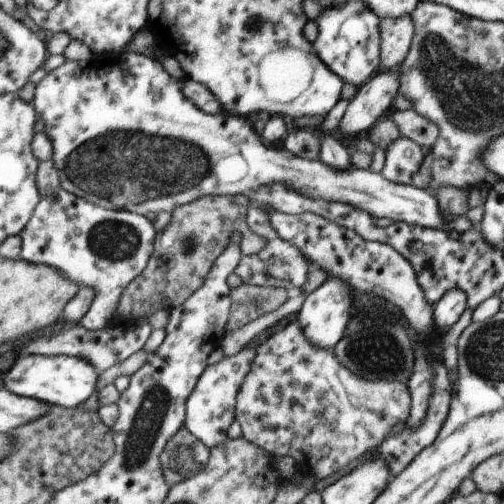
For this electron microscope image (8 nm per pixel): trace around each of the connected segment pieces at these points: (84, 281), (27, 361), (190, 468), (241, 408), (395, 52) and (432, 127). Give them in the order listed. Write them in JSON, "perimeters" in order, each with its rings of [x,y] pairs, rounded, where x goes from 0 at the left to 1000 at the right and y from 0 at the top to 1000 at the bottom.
{"perimeters":[[[[123,373],[107,385],[89,389],[67,413],[67,421],[38,464],[44,476],[42,512],[63,524],[99,528],[139,560],[147,560],[159,571],[179,567],[187,575],[187,599],[175,611],[159,643],[175,655],[210,655],[218,651],[224,635],[232,633],[230,615],[234,599],[250,567],[282,544],[304,500],[306,480],[312,470],[306,442],[292,431],[266,425],[256,417],[226,417],[220,411],[187,409],[173,395],[155,393]]],[[[60,700],[40,704],[6,756],[16,776],[28,782],[63,788],[129,812],[145,812],[187,782],[194,762],[194,740],[187,734],[187,726],[165,710]]],[[[367,845],[329,879],[317,901],[321,940],[333,966],[381,948],[413,921],[415,889]]],[[[589,635],[569,641],[552,663],[512,688],[496,738],[472,772],[466,802],[466,833],[480,849],[480,867],[544,909],[575,905],[587,919],[599,917],[631,952],[679,937],[702,913],[726,917],[740,909],[738,897],[786,841],[806,839],[810,821],[813,774],[808,758],[726,754],[706,746],[667,710],[661,694],[639,694],[611,679]]],[[[813,32],[754,40],[754,119],[752,141],[794,135],[808,113],[823,65]]],[[[821,214],[804,220],[782,220],[776,226],[782,246],[790,250],[796,270],[813,274],[817,282],[825,282],[843,296],[857,296],[873,258],[861,242],[853,242],[853,234],[833,230]]]]}

